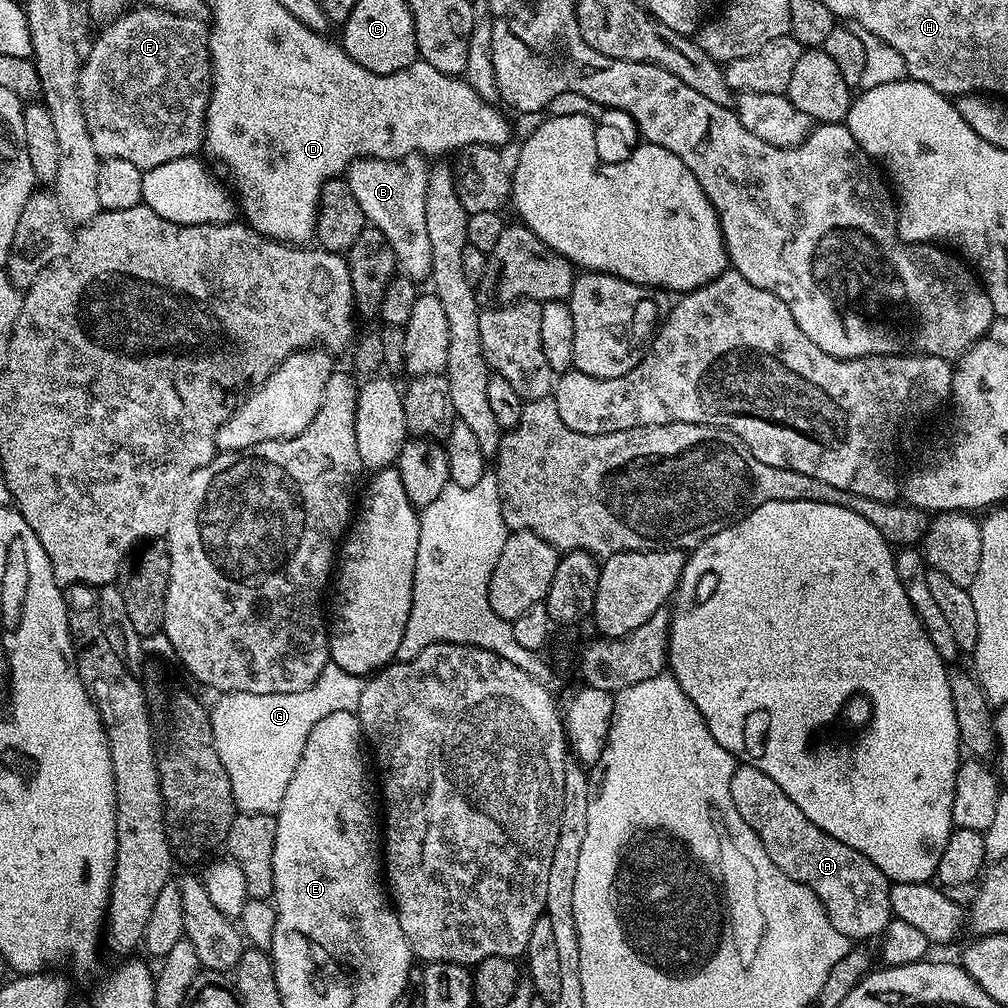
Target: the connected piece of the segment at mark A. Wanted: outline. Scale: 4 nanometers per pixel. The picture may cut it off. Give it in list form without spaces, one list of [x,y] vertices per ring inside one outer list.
[[[740,764],[736,767],[730,778],[730,798],[734,798],[734,806],[738,806],[738,814],[742,814],[750,830],[754,830],[762,846],[766,846],[770,862],[774,862],[774,866],[778,866],[782,874],[806,886],[819,898],[830,922],[834,922],[834,930],[838,930],[838,934],[847,936],[852,942],[868,942],[864,940],[870,939],[871,936],[879,937],[883,933],[884,927],[894,918],[890,906],[890,881],[882,874],[882,870],[878,870],[878,866],[874,866],[874,862],[870,862],[870,858],[814,826],[814,822],[810,822],[810,818],[806,818],[806,814],[802,814],[802,810],[798,810],[794,802],[790,802],[782,786],[778,786],[774,778],[766,778],[766,774],[762,774],[762,770],[754,766]]]

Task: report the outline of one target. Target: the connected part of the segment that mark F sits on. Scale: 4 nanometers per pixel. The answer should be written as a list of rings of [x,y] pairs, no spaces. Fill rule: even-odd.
[[[147,6],[133,7],[124,15],[99,29],[100,37],[92,44],[92,49],[83,57],[80,65],[80,105],[86,118],[86,126],[90,130],[90,142],[94,142],[94,150],[105,160],[123,158],[126,162],[134,162],[142,170],[162,166],[162,162],[174,162],[183,156],[196,156],[204,142],[204,119],[208,109],[208,99],[212,93],[212,55],[208,49],[209,25],[203,19],[194,16],[179,16],[163,12]]]

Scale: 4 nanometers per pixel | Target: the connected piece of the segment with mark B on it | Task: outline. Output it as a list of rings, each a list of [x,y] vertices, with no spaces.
[[[425,157],[361,158],[348,165],[346,181],[367,223],[386,234],[394,246],[399,271],[411,280],[427,281],[430,270],[430,238],[426,234],[426,182],[430,164]]]

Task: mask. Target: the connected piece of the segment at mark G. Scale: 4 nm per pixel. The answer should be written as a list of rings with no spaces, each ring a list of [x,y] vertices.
[[[326,667],[318,674],[316,681],[306,690],[298,690],[294,694],[246,694],[245,692],[225,692],[219,697],[216,705],[211,705],[212,734],[214,750],[218,758],[222,758],[222,766],[226,766],[226,774],[230,778],[232,797],[240,812],[250,814],[266,814],[275,816],[282,806],[282,798],[286,794],[286,786],[290,786],[290,778],[294,774],[297,762],[302,758],[302,750],[306,746],[306,738],[310,730],[326,714],[335,712],[351,712],[355,709],[364,689],[364,680],[359,676],[343,672],[338,667]]]

